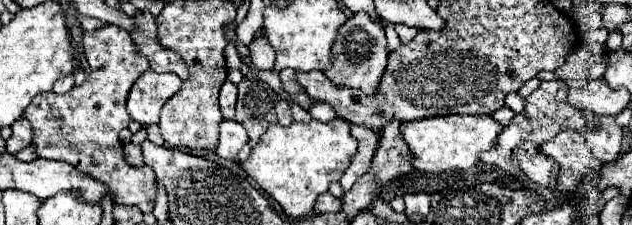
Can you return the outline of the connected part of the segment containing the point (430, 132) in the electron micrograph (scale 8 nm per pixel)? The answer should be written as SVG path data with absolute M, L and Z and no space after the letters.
M443 115L443 117L427 117L417 121L401 123L403 139L413 157L411 165L417 171L459 171L473 167L479 159L477 153L493 147L497 133L501 133L503 125L497 123L491 115Z

